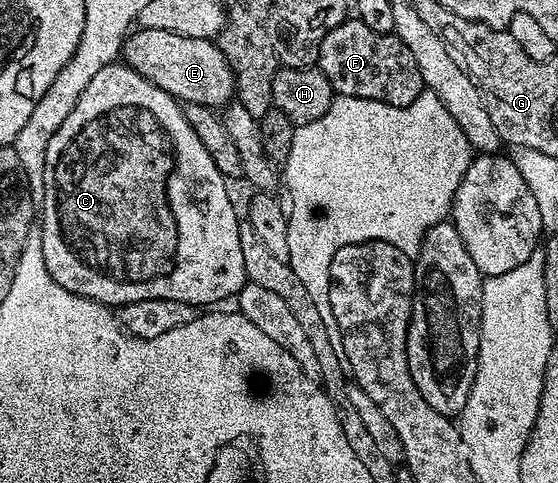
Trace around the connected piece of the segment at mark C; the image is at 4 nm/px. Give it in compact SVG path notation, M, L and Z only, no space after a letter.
M114 63L103 67L91 83L87 83L87 91L79 95L79 103L75 103L75 111L63 119L63 127L51 135L51 143L47 143L47 163L45 164L45 225L41 235L43 263L47 263L47 271L51 271L51 279L59 283L59 287L67 287L80 297L97 301L100 305L120 307L127 303L139 303L143 299L179 299L179 303L187 303L198 307L213 307L216 301L236 298L240 289L245 286L246 275L243 267L243 247L239 243L239 227L241 221L237 217L237 209L229 198L227 178L215 167L215 159L207 155L207 147L199 143L199 135L191 131L191 123L187 123L182 102L176 97L167 95L155 83L143 79L131 67L123 63Z

